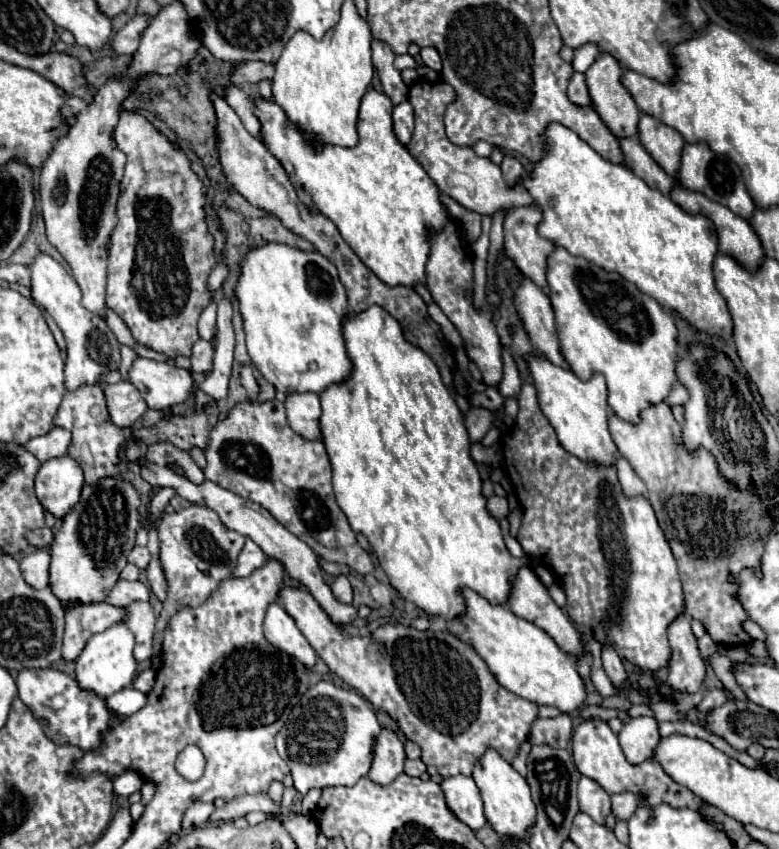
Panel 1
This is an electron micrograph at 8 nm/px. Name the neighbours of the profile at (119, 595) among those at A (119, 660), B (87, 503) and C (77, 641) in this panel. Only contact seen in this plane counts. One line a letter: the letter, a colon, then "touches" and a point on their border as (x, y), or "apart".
A: apart
B: touches (111, 590)
C: touches (115, 605)

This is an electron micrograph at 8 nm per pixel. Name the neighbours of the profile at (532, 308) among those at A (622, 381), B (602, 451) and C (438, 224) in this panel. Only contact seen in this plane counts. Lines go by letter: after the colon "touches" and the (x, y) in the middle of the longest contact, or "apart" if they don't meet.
A: touches (558, 333)
B: touches (554, 363)
C: apart

